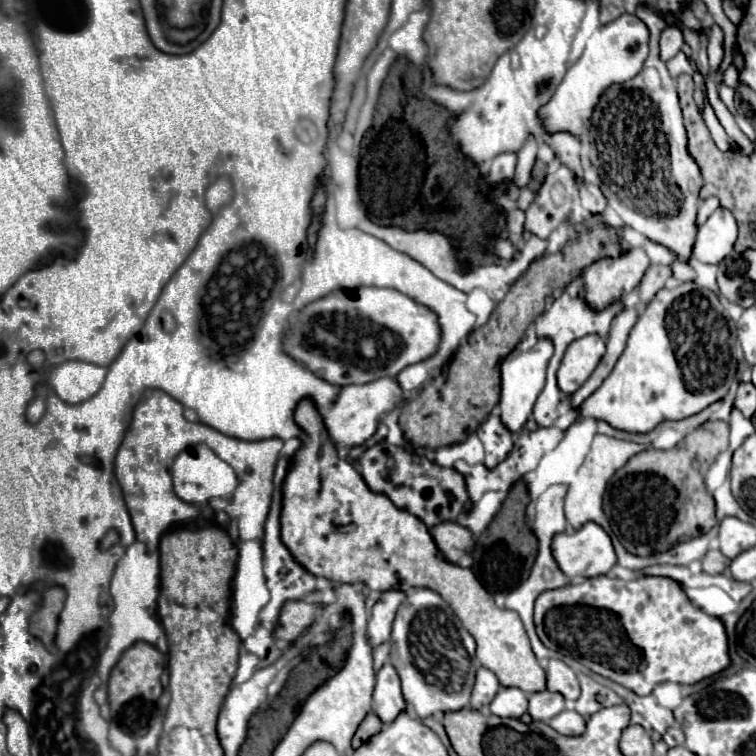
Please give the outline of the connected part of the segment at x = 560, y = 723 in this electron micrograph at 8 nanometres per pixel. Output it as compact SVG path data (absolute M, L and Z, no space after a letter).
M565 709L559 715L555 715L549 725L557 733L569 735L569 737L579 737L585 731L585 719L577 711L573 711L573 709Z

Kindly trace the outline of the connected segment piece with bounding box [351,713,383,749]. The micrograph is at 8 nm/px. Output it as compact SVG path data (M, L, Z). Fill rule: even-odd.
M369 713L369 715L363 719L363 723L359 725L359 729L357 729L357 733L355 733L353 741L351 741L351 749L361 747L369 737L373 737L375 733L379 733L381 727L383 727L381 719L379 719L375 713Z

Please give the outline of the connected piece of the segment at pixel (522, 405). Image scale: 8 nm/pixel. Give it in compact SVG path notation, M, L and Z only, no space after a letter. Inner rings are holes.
M539 339L533 349L529 349L529 351L515 349L501 363L501 403L499 403L501 423L511 433L521 431L523 425L527 423L527 419L529 419L529 415L533 411L535 399L537 399L537 395L541 393L541 389L545 385L545 367L547 367L547 361L551 359L551 355L553 355L551 341Z

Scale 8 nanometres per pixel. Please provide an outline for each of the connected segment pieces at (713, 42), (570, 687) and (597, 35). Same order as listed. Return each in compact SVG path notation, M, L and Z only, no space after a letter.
M711 25L711 33L709 33L709 65L711 71L717 71L721 59L723 59L723 29L719 25Z
M549 659L547 689L561 693L569 701L575 701L579 697L579 681L575 671L559 659Z
M621 15L619 19L601 25L587 41L583 55L567 69L563 83L557 87L555 97L541 109L541 117L545 121L547 131L571 131L573 135L581 137L589 129L589 117L593 107L599 101L599 95L605 87L613 83L623 83L635 77L643 61L647 59L649 47L649 29L637 15Z

